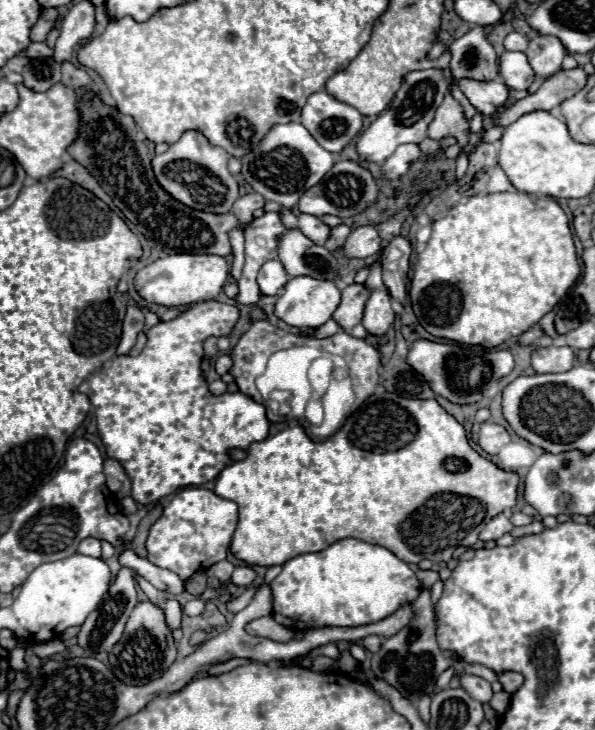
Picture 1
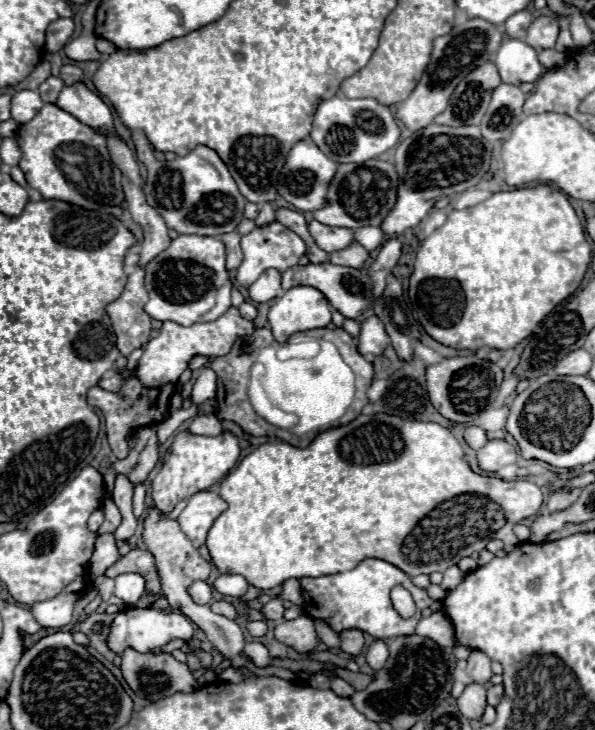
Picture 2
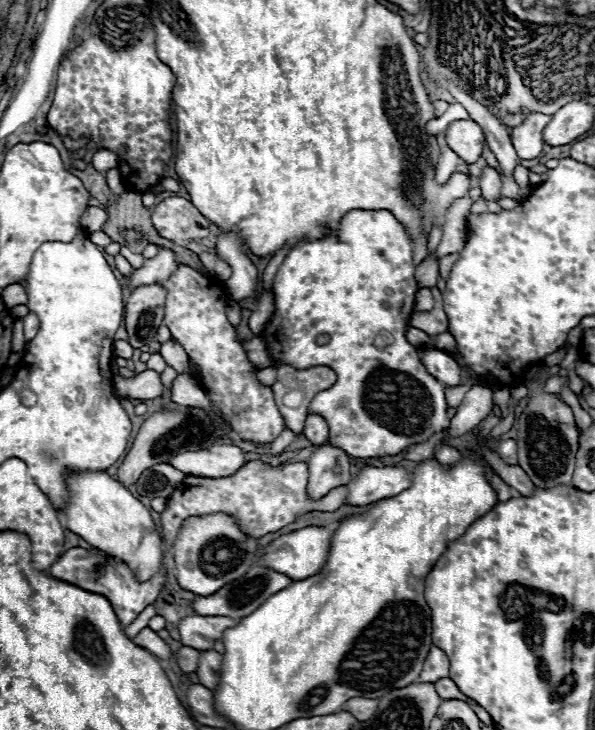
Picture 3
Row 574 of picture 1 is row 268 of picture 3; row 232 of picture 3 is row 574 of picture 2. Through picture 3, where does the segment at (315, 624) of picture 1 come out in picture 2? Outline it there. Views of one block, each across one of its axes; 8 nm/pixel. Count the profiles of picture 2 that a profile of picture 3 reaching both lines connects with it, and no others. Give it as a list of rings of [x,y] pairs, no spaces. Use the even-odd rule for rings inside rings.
[[[366,558],[348,572],[338,572],[338,574],[318,576],[318,578],[302,578],[300,584],[302,584],[302,598],[304,598],[304,614],[308,618],[324,620],[336,632],[358,628],[366,634],[372,634],[374,638],[414,634],[414,628],[420,620],[420,612],[432,604],[432,598],[426,594],[426,590],[414,586],[406,572],[378,558]],[[394,586],[404,586],[412,594],[416,602],[416,614],[412,618],[402,618],[394,610],[390,600],[390,590]]]

